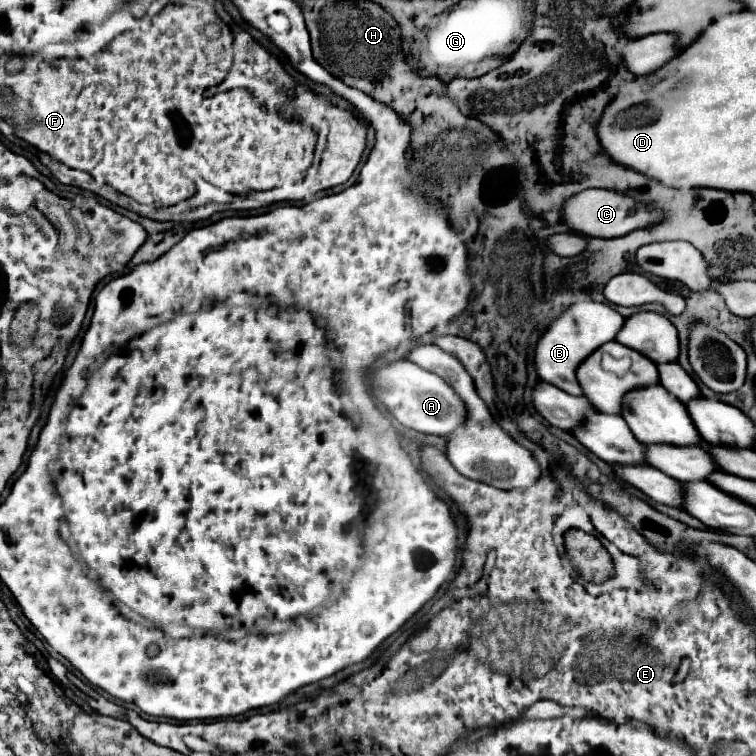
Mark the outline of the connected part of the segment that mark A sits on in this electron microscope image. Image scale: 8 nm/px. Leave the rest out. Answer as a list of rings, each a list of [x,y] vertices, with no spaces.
[[[400,359],[382,365],[372,377],[372,391],[378,401],[386,405],[386,409],[404,425],[420,433],[446,437],[466,421],[466,409],[454,389],[438,375],[424,371],[422,367]]]

